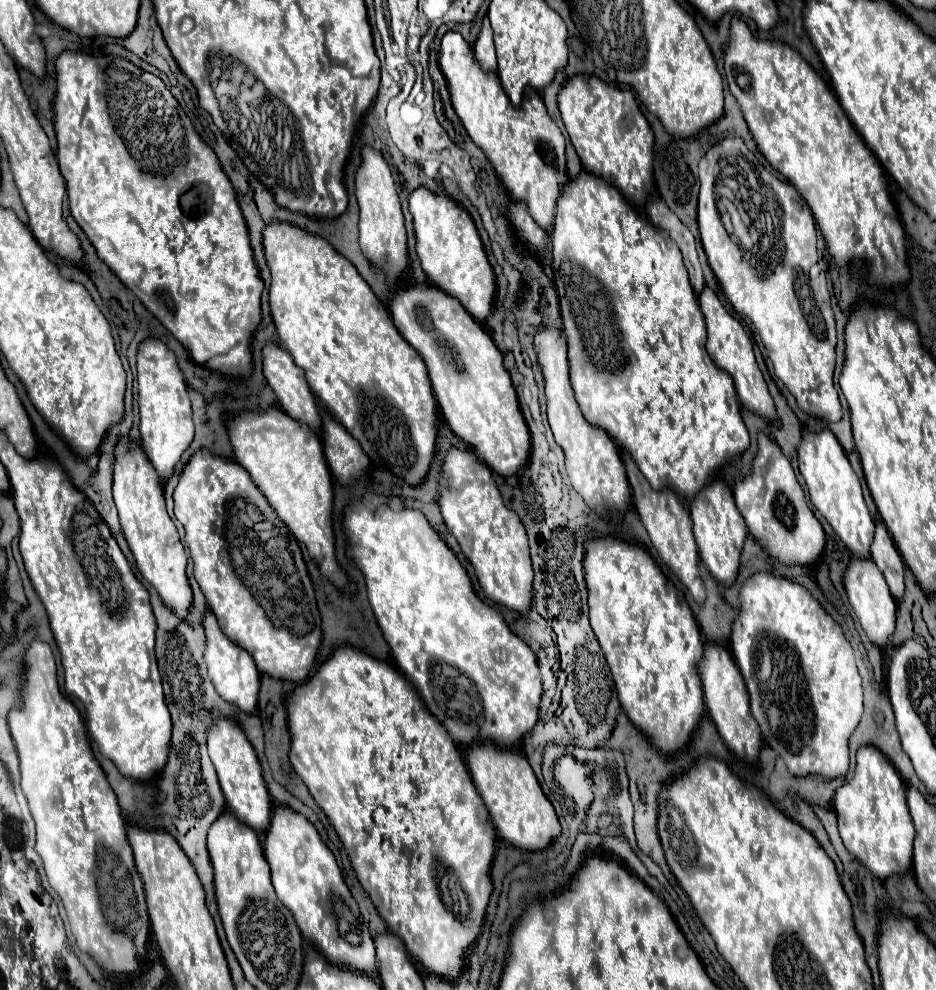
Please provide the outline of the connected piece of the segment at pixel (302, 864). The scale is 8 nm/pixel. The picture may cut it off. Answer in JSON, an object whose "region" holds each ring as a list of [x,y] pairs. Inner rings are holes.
{"region":[[[277,806],[263,842],[263,852],[271,868],[277,898],[291,910],[303,938],[313,942],[331,964],[347,964],[371,974],[377,968],[373,938],[333,854],[319,838],[315,826],[299,812]]]}

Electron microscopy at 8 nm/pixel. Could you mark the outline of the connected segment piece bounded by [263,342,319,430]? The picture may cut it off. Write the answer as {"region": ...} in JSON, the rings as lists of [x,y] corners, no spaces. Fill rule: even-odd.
{"region":[[[269,342],[263,348],[263,374],[265,374],[271,390],[275,392],[275,396],[277,396],[283,412],[287,412],[291,418],[307,424],[309,428],[319,430],[317,402],[315,402],[315,396],[313,396],[313,392],[309,390],[309,386],[305,382],[303,370],[299,370],[297,364],[293,362],[293,358],[279,344],[275,344],[275,342]]]}

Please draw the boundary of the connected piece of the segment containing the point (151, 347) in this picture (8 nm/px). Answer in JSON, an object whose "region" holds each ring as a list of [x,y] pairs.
{"region":[[[147,338],[137,350],[137,390],[139,390],[139,416],[141,416],[141,446],[161,480],[173,474],[181,454],[193,442],[193,410],[187,396],[185,378],[177,366],[175,354],[157,338]]]}

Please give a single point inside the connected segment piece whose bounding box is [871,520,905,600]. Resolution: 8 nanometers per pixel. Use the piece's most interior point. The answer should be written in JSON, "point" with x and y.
{"point":[884,553]}

